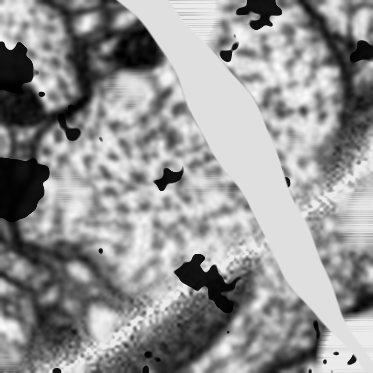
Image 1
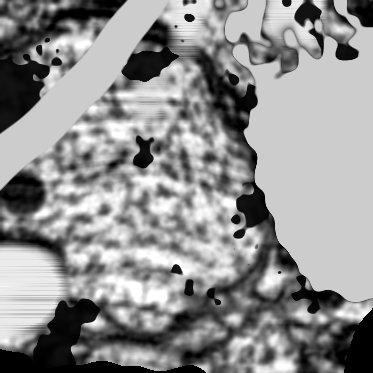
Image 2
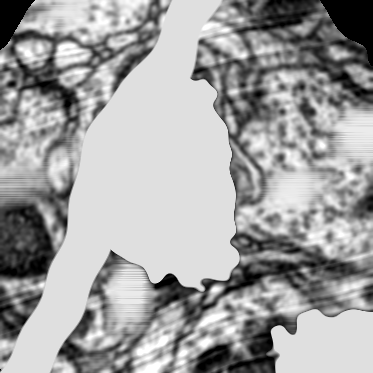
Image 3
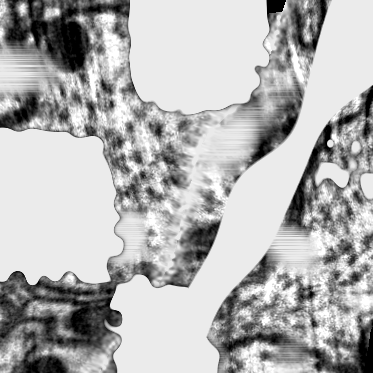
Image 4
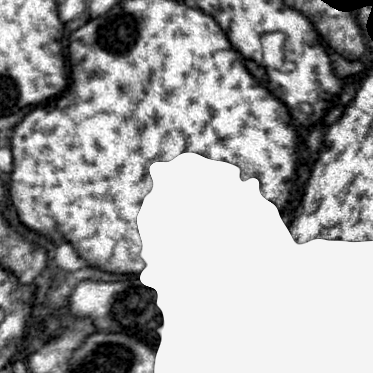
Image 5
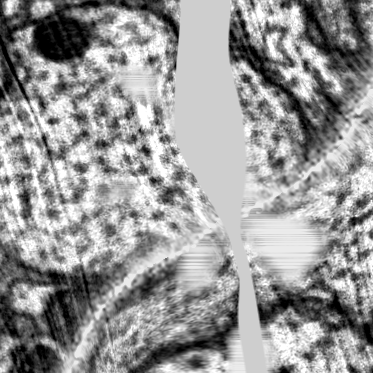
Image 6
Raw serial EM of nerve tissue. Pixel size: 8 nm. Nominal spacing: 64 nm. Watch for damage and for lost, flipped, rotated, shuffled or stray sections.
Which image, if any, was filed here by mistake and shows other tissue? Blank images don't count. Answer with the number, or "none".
3

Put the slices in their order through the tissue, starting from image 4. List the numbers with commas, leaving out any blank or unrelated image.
4, 2, 6, 5, 1

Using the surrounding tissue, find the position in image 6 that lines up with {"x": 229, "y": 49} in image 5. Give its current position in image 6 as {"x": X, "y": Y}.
{"x": 234, "y": 46}

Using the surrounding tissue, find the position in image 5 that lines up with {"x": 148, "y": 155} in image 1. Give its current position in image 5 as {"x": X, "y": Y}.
{"x": 139, "y": 149}

